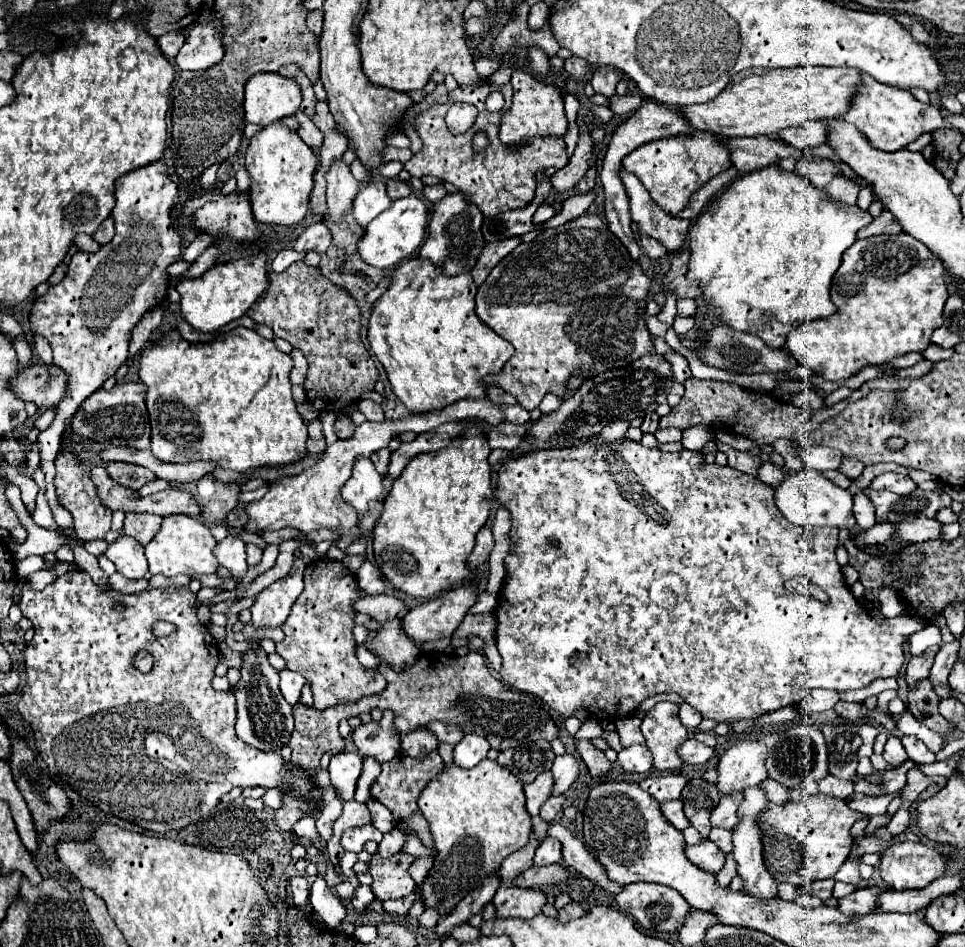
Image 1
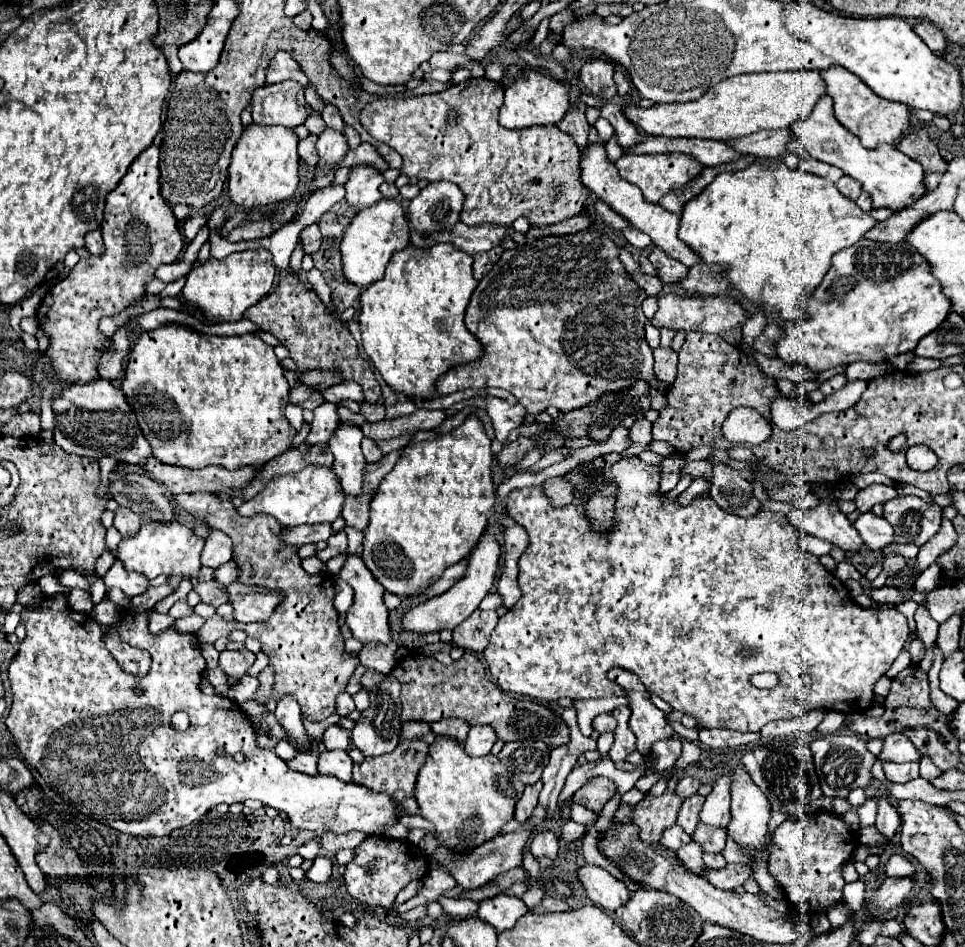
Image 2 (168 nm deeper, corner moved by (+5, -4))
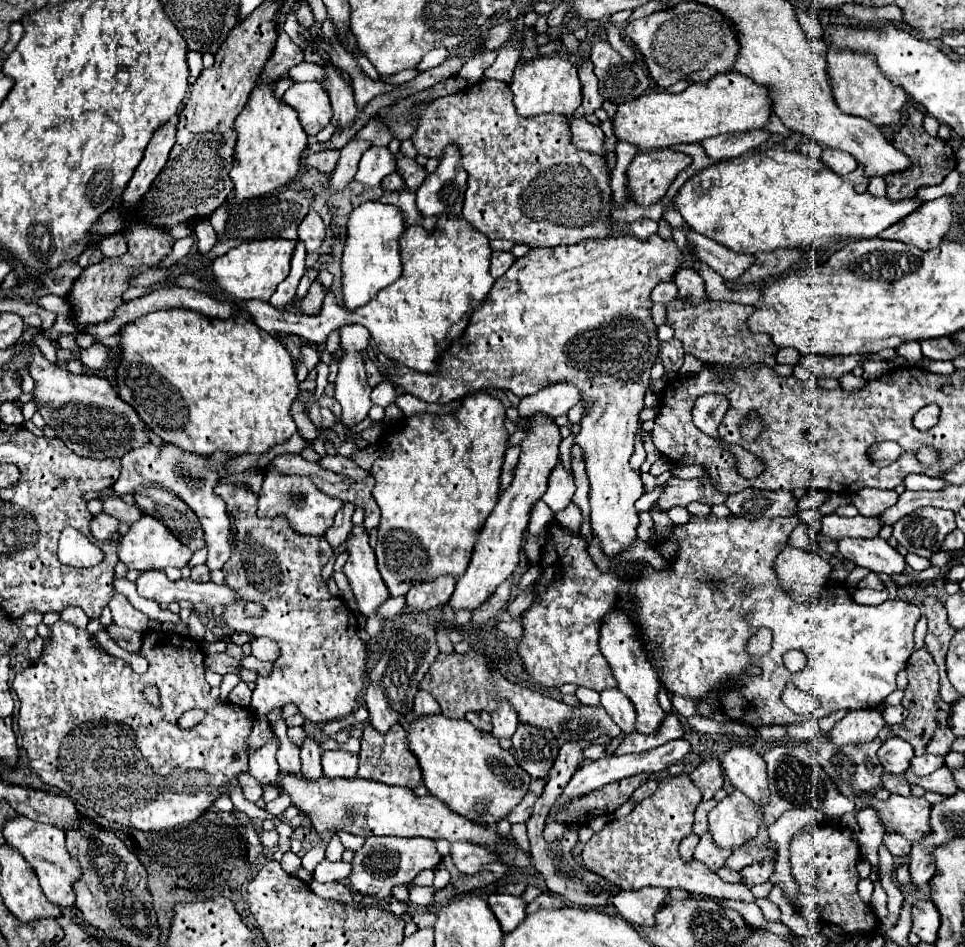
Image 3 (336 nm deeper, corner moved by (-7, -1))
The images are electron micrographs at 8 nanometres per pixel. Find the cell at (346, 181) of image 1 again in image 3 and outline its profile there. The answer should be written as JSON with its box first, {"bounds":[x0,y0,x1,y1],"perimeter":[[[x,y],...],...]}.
{"bounds":[320,64,356,128],"perimeter":[[[326,64],[322,66],[326,78],[320,80],[322,88],[328,92],[332,108],[334,108],[334,116],[332,120],[338,122],[338,128],[346,128],[354,116],[356,116],[356,102],[354,102],[354,90],[350,86],[350,82],[346,82],[342,78],[342,70],[334,64]]]}

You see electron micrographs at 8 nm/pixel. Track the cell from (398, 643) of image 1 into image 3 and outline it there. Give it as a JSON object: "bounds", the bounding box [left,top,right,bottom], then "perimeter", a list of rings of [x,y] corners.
{"bounds":[342,524,388,616],"perimeter":[[[362,524],[352,526],[350,538],[346,540],[346,554],[348,560],[342,572],[346,574],[348,584],[358,600],[360,612],[370,616],[388,598],[388,590],[376,568],[376,556],[368,544],[368,532]]]}

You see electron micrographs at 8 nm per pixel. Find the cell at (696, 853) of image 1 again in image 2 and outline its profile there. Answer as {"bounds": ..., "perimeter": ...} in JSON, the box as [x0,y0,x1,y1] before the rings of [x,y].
{"bounds":[702,863,750,889],"perimeter":[[[732,863],[732,865],[726,865],[722,869],[704,869],[702,871],[702,877],[706,881],[710,881],[714,887],[718,889],[736,889],[740,887],[748,877],[750,877],[750,869],[746,869],[746,865],[740,865],[740,863]]]}

